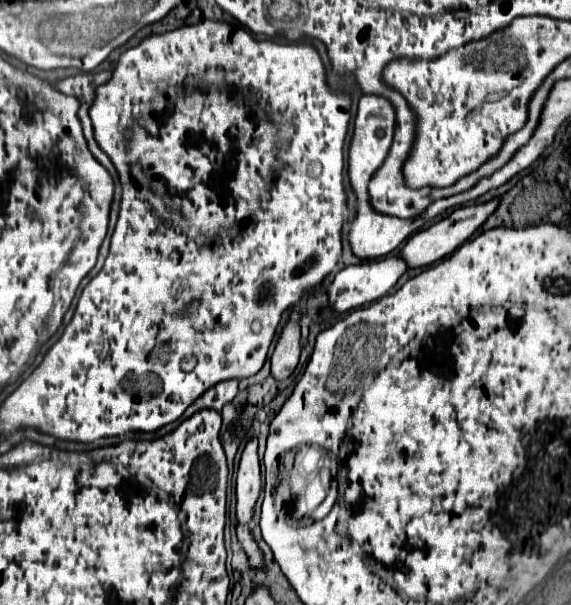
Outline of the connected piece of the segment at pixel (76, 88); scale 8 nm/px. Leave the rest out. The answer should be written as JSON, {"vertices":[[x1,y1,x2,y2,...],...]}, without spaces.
{"vertices":[[97,71,97,73,79,73,73,77,65,77,57,83,53,83,53,87,65,95,73,95,79,99,79,121,83,125,83,133,91,135,91,125,87,119,87,109,91,107,93,101,93,93,95,87,99,87,103,81,109,79,109,71]]}

